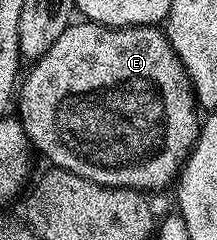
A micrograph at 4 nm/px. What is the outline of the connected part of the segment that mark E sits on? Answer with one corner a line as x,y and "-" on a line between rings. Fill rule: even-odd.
85,19
79,20
79,25
76,23
70,23
66,30
60,35
58,39
54,43
52,43
52,47
49,47
47,53
44,54
38,60
33,62
32,67
34,70
31,71
30,74
26,77
26,82
21,82
20,85
20,93
22,89
22,115
20,115
20,121
22,125
25,126
25,131
27,136
29,137
29,142
31,146
35,150
38,149
43,153
44,156
47,157
51,162
49,163
51,166
67,169
70,173
75,173
76,175
80,175
84,179
88,179
92,183
96,183
97,185
110,185
114,189
137,189
139,191
147,191
146,189
162,189
166,184
173,182
175,178
179,176
180,170
186,160
187,157
190,156
190,150
194,147
194,142
198,139
198,131
200,128
200,109
196,104
196,98
194,95
194,90
190,83
190,77
186,74
186,68
180,63
180,59
176,55
176,51
172,46
170,46
170,41
166,37
165,32
161,28
151,27
149,25
132,25
129,27
115,27
113,25
98,25
94,21
87,21

